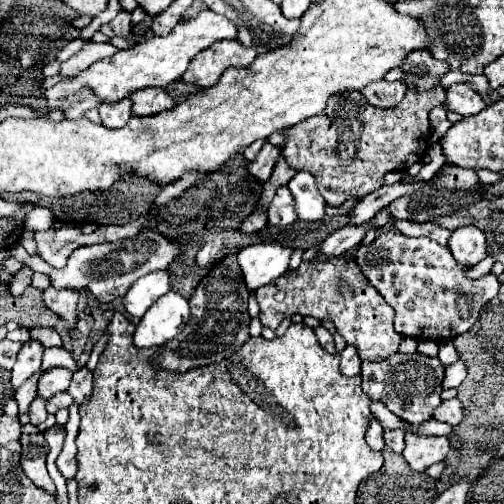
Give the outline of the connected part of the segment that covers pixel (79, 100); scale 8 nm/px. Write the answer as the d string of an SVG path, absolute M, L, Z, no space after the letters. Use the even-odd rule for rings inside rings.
M80 90L80 94L76 94L76 98L72 98L72 102L64 108L64 118L68 120L82 118L88 110L98 108L100 104L102 104L100 98L92 98L92 90Z

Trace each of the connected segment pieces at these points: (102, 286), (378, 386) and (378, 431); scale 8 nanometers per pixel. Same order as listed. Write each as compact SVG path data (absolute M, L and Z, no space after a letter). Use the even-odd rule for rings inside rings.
M148 230L126 240L76 248L68 258L68 264L60 270L52 268L46 260L42 260L38 272L46 272L54 288L76 288L76 290L86 288L100 302L112 302L116 296L124 296L138 278L154 270L168 268L178 256L182 256L182 246L176 240L170 240L158 232Z
M396 352L384 362L362 362L362 390L370 396L370 400L382 402L388 406L388 410L392 410L392 414L404 418L410 424L422 424L432 418L432 412L442 402L442 380L444 364L438 358L430 358L420 352Z
M372 418L372 422L370 422L370 430L366 432L366 442L374 452L382 452L384 446L386 446L384 440L382 440L382 428L378 426L376 418Z

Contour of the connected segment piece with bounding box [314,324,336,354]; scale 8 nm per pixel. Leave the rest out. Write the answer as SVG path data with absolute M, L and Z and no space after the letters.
M322 324L314 328L314 334L316 334L316 338L318 338L318 342L320 342L320 346L322 346L322 348L326 348L326 350L328 350L328 352L332 352L332 354L336 354L334 338L332 338L332 334L330 334Z

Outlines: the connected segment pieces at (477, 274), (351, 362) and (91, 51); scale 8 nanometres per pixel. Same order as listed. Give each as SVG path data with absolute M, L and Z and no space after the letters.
M487 255L483 261L479 262L475 266L473 266L468 271L468 274L466 274L466 276L468 276L468 278L472 278L472 279L480 278L480 277L488 274L494 264L495 264L494 258L490 255Z
M346 346L346 348L340 352L340 358L342 358L340 370L342 370L344 376L360 374L360 356L356 354L356 348L354 348L354 346Z
M90 40L88 44L84 44L82 52L78 52L76 56L72 56L68 62L62 64L60 74L76 76L76 74L80 74L82 70L86 70L88 66L92 66L94 62L104 60L104 58L112 58L116 52L118 52L118 48L116 48L114 44L110 44L110 42L106 42L106 44L96 44L96 42Z

